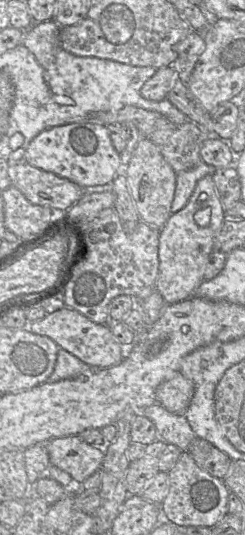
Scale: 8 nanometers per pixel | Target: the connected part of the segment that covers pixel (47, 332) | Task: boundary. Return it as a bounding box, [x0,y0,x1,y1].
[29,306,127,368]

